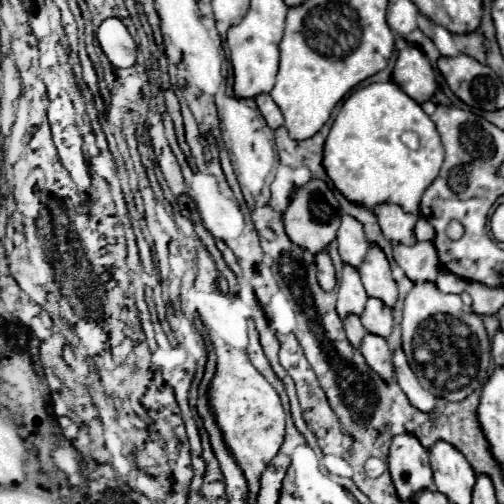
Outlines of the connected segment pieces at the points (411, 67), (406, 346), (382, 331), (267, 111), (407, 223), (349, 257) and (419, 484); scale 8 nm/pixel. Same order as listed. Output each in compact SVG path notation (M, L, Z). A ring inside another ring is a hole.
M414 44L400 50L392 70L392 82L418 104L430 100L438 87L435 70L432 70L424 52Z
M414 284L404 300L402 350L418 376L422 388L436 398L458 402L478 390L488 378L490 340L482 318L466 306L460 296L444 294L436 284Z
M368 298L366 312L362 314L360 322L368 334L378 334L382 338L388 338L392 332L392 310L386 308L380 300Z
M260 94L260 96L256 96L254 100L256 100L256 106L258 106L260 114L264 116L266 124L268 124L272 130L276 130L278 126L284 124L282 112L280 112L280 108L276 106L276 102L270 98L270 94Z
M380 204L378 208L374 208L374 214L378 218L380 230L386 240L406 246L414 246L418 242L414 236L414 224L418 216L410 216L408 212L402 212L398 204Z
M344 216L342 224L338 228L336 242L338 242L338 252L340 252L342 262L350 264L358 270L370 248L368 240L362 232L362 224L358 224L358 220L354 220L350 216Z
M394 436L388 456L388 470L400 500L414 500L418 492L432 490L434 480L430 472L428 450L422 448L414 436Z

